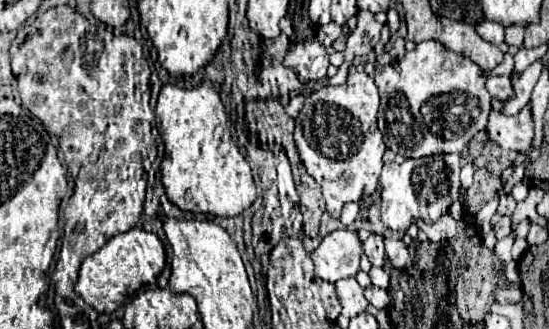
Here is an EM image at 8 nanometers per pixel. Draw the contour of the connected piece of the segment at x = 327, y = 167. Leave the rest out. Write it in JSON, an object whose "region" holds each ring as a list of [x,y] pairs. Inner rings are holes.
{"region":[[[358,71],[348,75],[344,85],[328,85],[308,95],[300,115],[296,117],[294,141],[300,159],[306,171],[322,187],[326,211],[336,219],[340,217],[344,203],[360,201],[364,195],[372,195],[378,187],[386,145],[376,127],[376,113],[376,83],[366,71]]]}

